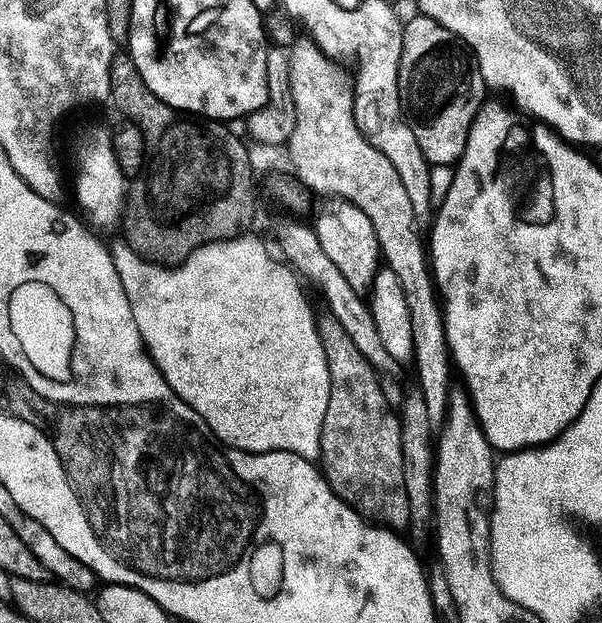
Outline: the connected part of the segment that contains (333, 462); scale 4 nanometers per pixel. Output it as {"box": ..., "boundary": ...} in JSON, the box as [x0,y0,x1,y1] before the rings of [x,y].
{"box":[319,318,411,534],"boundary":[[[326,318],[319,321],[320,337],[326,350],[328,369],[332,379],[330,402],[323,420],[322,442],[320,443],[320,469],[328,484],[338,494],[340,500],[355,508],[365,519],[376,521],[393,528],[398,534],[409,531],[411,522],[410,502],[402,499],[403,491],[403,432],[401,417],[388,405],[388,396],[380,385],[381,377],[370,362],[354,346],[350,335],[336,319]]]}

